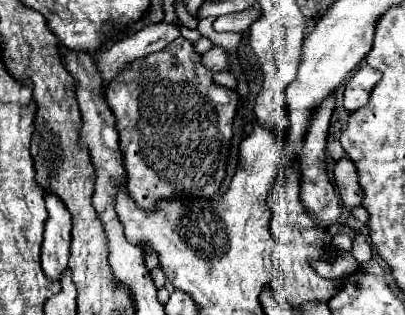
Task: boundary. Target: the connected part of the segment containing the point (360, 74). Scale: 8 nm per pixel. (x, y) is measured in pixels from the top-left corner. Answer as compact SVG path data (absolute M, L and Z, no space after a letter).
M360 65L352 79L346 83L344 89L344 107L348 111L356 111L360 107L364 107L368 103L370 91L376 87L376 83L380 81L382 73L370 65Z

